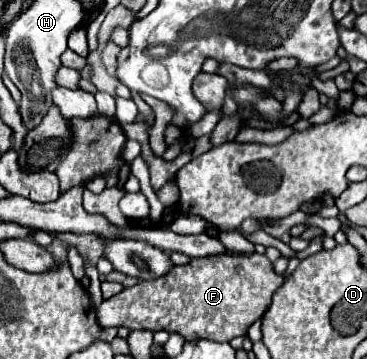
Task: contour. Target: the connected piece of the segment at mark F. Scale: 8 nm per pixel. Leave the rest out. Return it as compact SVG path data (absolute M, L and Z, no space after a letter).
M258 253L200 257L192 259L188 265L176 265L176 269L156 281L138 281L134 287L102 301L96 315L98 325L104 329L128 327L152 333L168 331L182 335L184 341L230 341L246 335L248 327L264 315L274 291L282 283L284 277L276 275L268 257Z

